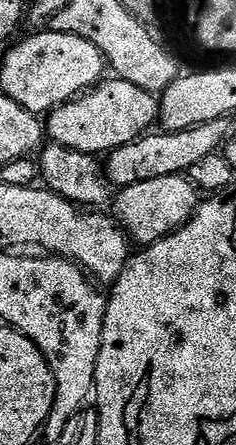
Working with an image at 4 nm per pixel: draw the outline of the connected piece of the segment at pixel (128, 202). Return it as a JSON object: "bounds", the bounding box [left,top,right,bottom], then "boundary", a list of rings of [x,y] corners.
{"bounds":[113,175,201,245],"boundary":[[[187,175],[153,177],[153,181],[141,181],[122,188],[113,200],[113,215],[136,244],[146,245],[161,241],[178,227],[184,227],[195,216],[200,202],[201,192]]]}

